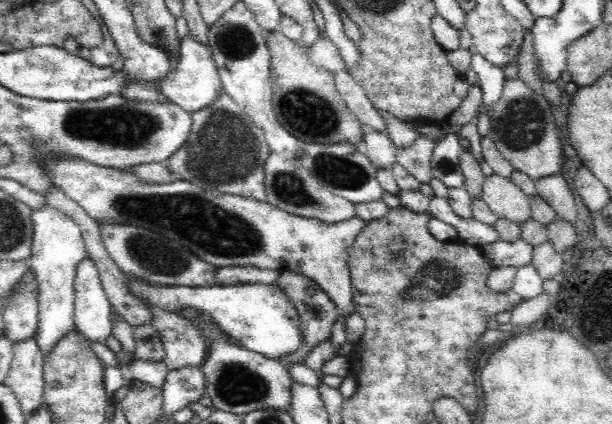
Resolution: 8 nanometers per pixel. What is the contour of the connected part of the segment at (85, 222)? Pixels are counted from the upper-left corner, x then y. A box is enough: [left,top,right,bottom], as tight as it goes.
[45,186,152,328]

